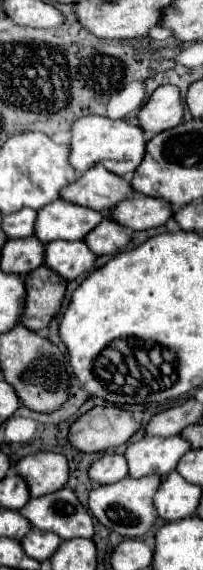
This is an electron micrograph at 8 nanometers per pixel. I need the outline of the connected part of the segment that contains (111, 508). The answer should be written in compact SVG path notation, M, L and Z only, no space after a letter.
M125 476L125 480L97 486L89 492L89 510L91 514L107 528L119 532L121 536L129 538L141 538L149 532L149 528L157 520L157 510L153 504L153 496L159 490L161 476L141 476L141 480L133 480L131 476Z

